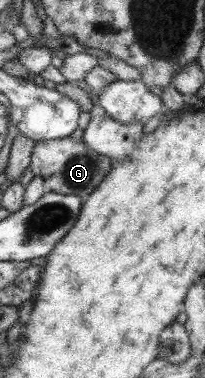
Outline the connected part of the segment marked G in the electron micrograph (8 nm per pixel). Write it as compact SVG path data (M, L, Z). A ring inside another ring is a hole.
M70 137L38 141L31 151L31 168L34 176L40 176L45 186L45 192L56 194L73 194L85 200L100 184L103 177L111 170L113 161L103 154L89 150L80 139Z

